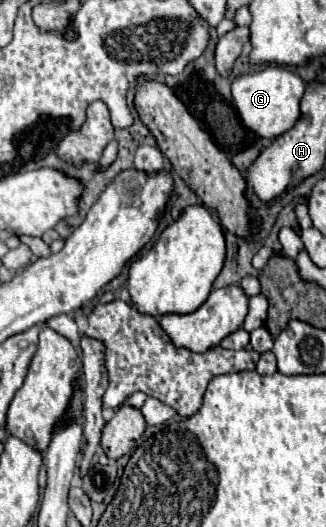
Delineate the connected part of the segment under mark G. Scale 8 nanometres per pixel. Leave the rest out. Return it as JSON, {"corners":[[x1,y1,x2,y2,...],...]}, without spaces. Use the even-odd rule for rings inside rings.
{"corners":[[269,66,263,68,261,72,241,76,233,82,231,90,233,90,231,94,233,94,235,108,243,124,261,138,277,138,289,128,293,128,293,124,301,118,299,102,305,92,305,82,287,68]]}

